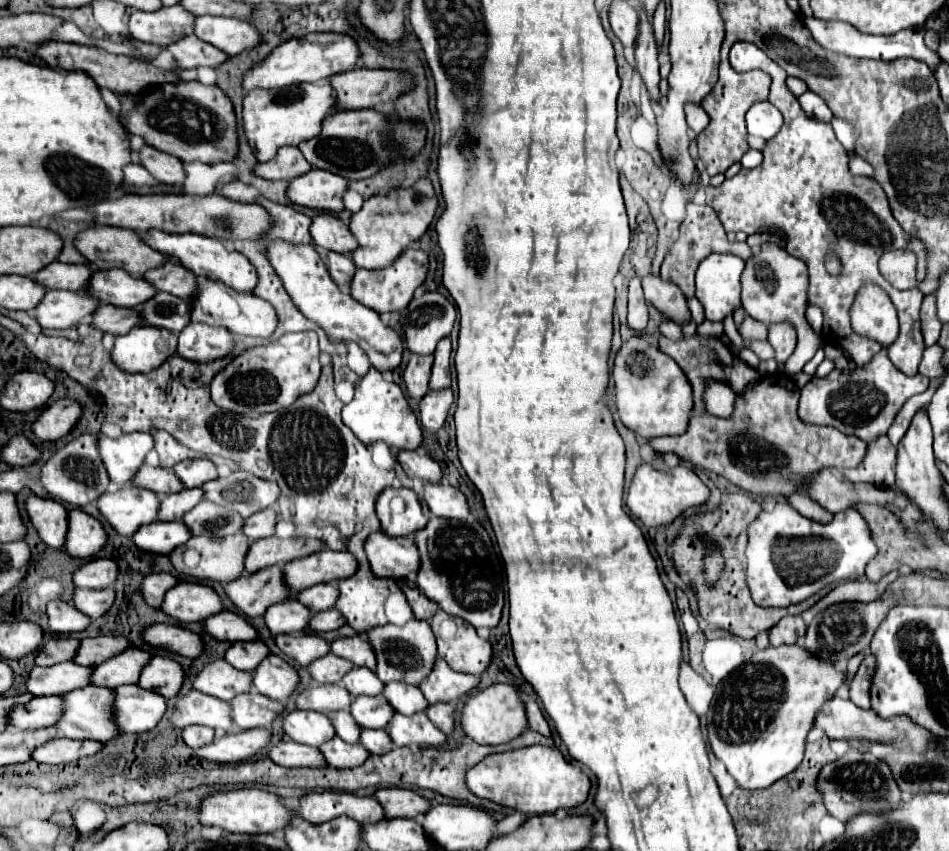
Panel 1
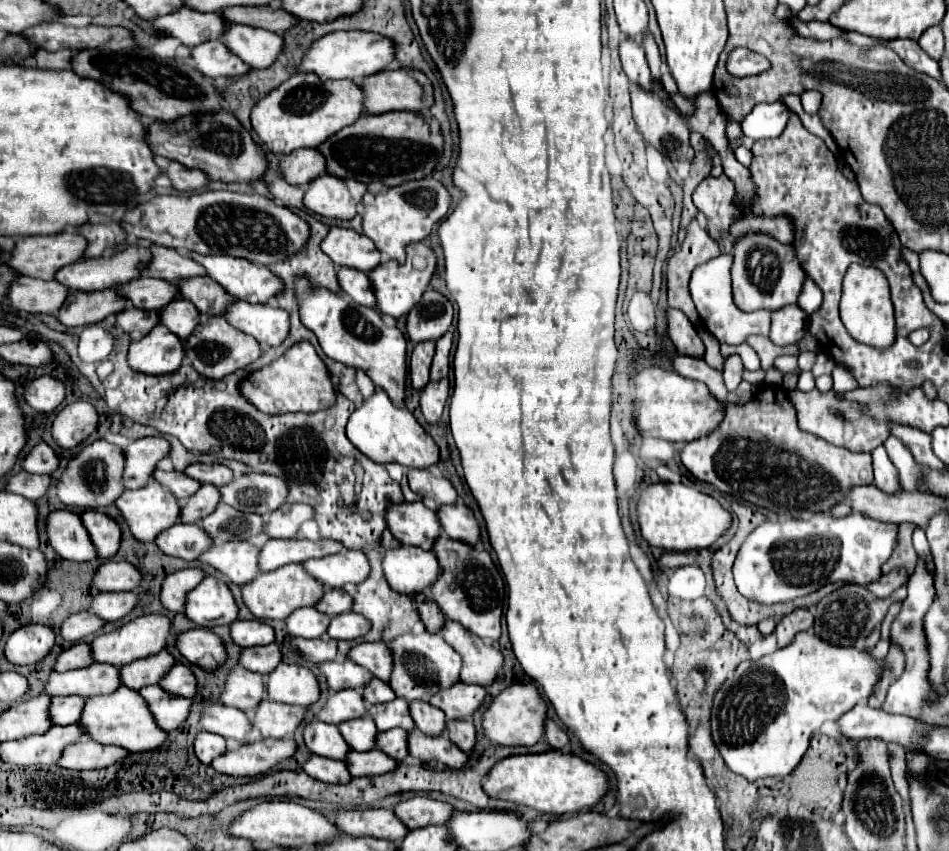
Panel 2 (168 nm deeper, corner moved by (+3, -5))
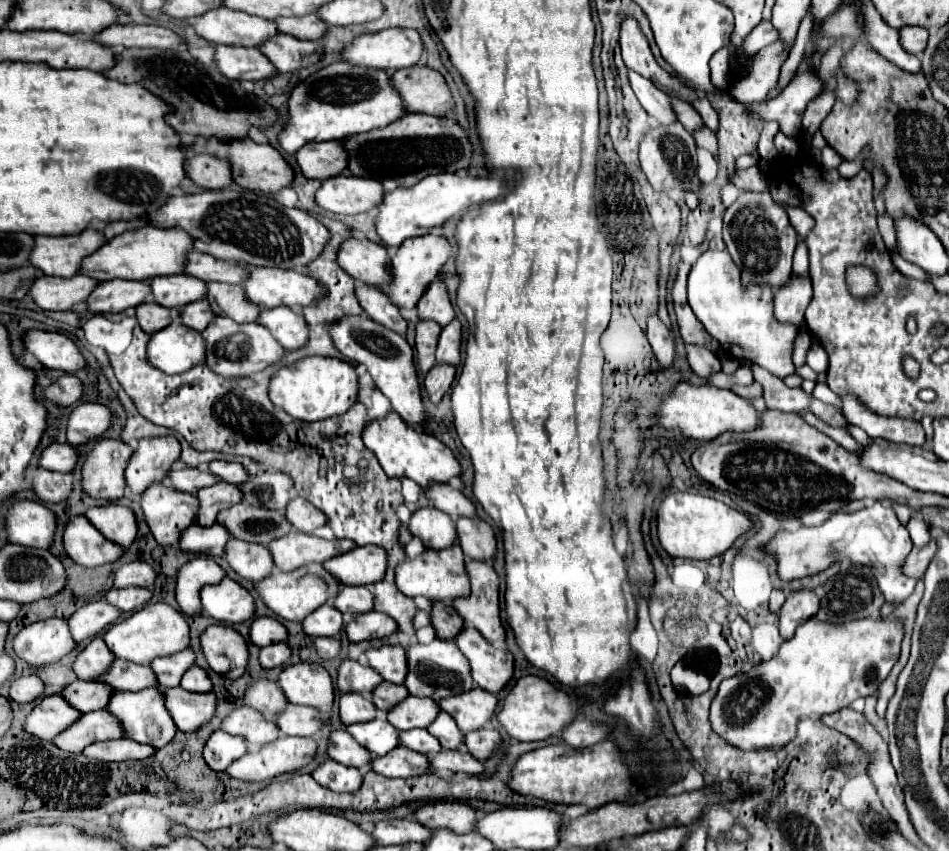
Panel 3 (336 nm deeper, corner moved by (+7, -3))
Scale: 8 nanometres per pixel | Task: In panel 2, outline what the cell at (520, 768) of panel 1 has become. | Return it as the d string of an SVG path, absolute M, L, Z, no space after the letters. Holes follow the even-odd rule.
M550 749L544 753L528 753L502 759L492 767L482 787L494 799L528 805L546 815L564 815L590 811L608 791L608 775L570 751Z

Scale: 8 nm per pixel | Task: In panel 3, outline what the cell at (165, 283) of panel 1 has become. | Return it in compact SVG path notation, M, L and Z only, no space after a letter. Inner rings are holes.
M206 283L206 299L220 317L230 317L238 323L250 323L258 319L258 305L250 305L242 295L240 285L230 283Z

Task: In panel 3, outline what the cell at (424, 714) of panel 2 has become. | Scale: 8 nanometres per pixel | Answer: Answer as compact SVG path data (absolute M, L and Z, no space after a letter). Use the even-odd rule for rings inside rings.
M440 711L438 717L428 725L428 733L440 741L442 749L460 749L462 745L462 733L446 711Z

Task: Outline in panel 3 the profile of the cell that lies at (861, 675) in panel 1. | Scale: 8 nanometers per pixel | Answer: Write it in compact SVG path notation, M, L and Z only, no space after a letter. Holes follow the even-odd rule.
M874 503L868 509L856 511L856 513L834 513L830 519L826 519L822 525L818 527L800 527L798 531L778 531L770 541L766 541L760 547L764 553L768 553L774 561L776 561L776 575L782 581L794 581L794 579L802 579L802 577L810 577L816 573L822 573L824 569L840 563L840 561L850 561L852 565L860 565L860 567L868 567L872 571L872 575L878 581L880 591L886 597L886 603L892 607L898 607L904 599L908 599L914 591L916 581L910 577L902 577L900 573L900 565L902 565L902 557L906 557L906 553L910 553L912 543L910 543L910 535L906 531L906 527L900 525L900 521L896 519L894 511L890 505L882 505L882 503Z

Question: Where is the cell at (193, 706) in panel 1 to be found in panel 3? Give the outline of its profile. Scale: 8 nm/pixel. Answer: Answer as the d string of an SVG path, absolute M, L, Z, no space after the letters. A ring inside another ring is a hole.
M246 705L230 711L222 721L220 729L230 735L242 735L250 745L250 749L262 747L280 737L278 727L272 721L268 721L266 717L262 717L262 713Z

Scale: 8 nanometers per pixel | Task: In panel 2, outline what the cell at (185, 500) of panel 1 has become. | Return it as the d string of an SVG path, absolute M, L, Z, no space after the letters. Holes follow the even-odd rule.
M202 485L190 499L188 505L182 507L180 521L182 523L198 523L202 517L210 515L214 507L220 503L220 491L214 485Z

